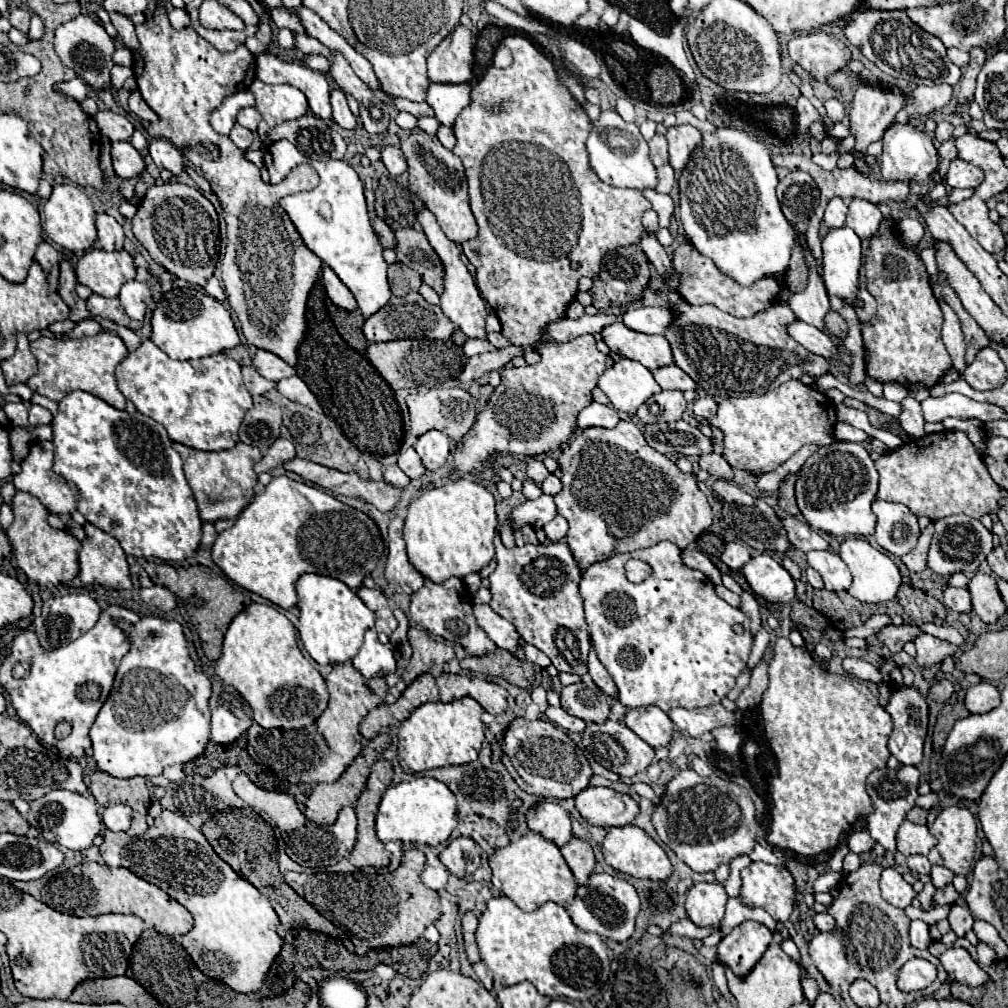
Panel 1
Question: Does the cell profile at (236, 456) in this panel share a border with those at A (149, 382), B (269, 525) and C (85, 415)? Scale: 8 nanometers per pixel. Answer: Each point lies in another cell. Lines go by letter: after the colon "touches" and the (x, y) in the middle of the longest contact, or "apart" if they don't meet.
A: touches (202, 449)
B: touches (246, 505)
C: touches (187, 482)

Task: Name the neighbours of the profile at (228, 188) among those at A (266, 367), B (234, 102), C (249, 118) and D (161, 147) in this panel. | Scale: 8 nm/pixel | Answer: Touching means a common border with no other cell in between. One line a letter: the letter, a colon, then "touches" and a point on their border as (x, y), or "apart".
A: touches (277, 355)
B: touches (217, 107)
C: apart
D: touches (173, 145)

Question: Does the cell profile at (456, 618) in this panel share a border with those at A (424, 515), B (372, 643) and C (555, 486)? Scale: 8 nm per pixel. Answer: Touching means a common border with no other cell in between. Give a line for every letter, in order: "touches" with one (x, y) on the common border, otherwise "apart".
A: touches (442, 581)
B: apart
C: apart

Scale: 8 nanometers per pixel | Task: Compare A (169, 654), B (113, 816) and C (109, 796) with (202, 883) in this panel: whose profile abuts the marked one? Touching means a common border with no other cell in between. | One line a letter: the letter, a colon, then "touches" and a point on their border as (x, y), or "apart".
A: apart
B: touches (115, 831)
C: touches (137, 835)

